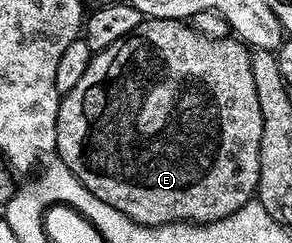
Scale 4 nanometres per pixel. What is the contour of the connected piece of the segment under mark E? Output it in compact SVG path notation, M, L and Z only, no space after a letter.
M152 17L146 18L124 39L124 41L119 42L117 48L110 55L106 52L94 54L89 63L89 67L85 67L85 75L81 75L81 79L74 85L73 91L62 94L59 110L57 111L57 139L55 140L54 148L58 160L63 161L65 167L69 167L69 171L73 171L75 178L77 178L94 197L101 199L101 203L109 203L109 207L121 211L129 219L133 219L138 225L172 225L178 221L190 221L197 225L208 225L211 221L225 219L229 215L233 215L233 211L245 207L245 203L256 196L259 187L259 168L261 167L259 148L261 147L261 127L263 126L263 120L261 119L261 103L257 103L257 83L253 81L253 63L251 62L251 55L252 50L248 48L244 42L236 39L234 36L211 38L203 33L199 33L198 30L188 24L187 21L153 19Z

